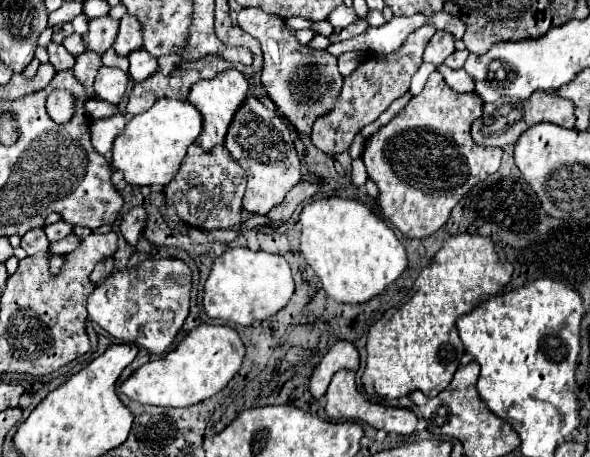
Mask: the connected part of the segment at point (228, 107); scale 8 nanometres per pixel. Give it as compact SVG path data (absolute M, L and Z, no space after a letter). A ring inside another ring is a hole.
M226 70L212 80L196 82L196 86L192 86L190 96L188 96L188 100L204 116L204 130L202 130L196 144L200 144L204 150L212 150L218 144L224 144L224 134L228 132L228 126L230 126L236 110L240 110L244 98L248 98L248 96L250 96L250 84L246 80L246 76L240 74L238 70Z

